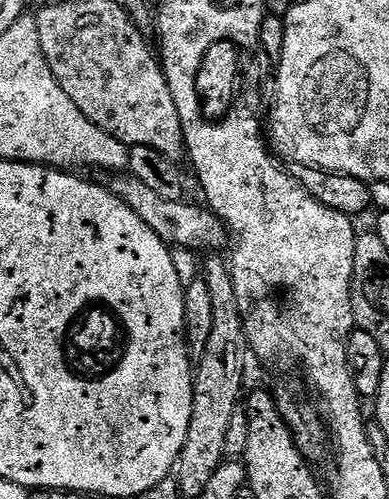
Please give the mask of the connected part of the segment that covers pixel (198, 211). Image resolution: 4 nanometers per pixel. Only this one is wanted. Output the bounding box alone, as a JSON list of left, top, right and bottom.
[109,172,229,252]

